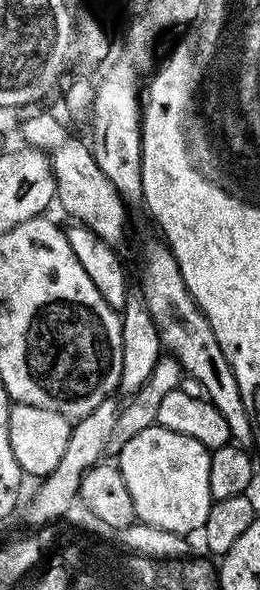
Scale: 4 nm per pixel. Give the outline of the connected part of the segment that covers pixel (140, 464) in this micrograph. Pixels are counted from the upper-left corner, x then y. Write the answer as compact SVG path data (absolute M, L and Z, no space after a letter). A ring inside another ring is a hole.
M159 425L147 427L138 433L138 437L130 437L130 441L126 441L118 456L118 466L126 481L126 489L130 489L130 497L134 497L139 522L185 537L191 536L191 531L199 532L204 528L214 502L210 493L210 452L194 441L194 437L174 433Z

